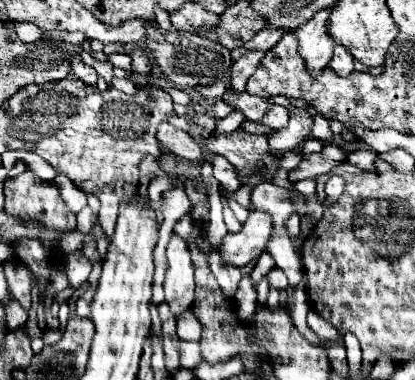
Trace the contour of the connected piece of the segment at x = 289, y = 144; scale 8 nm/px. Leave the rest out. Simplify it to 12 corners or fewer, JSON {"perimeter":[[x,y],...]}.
{"perimeter":[[290,109],[290,125],[266,133],[268,153],[296,151],[312,135],[314,117]]}

